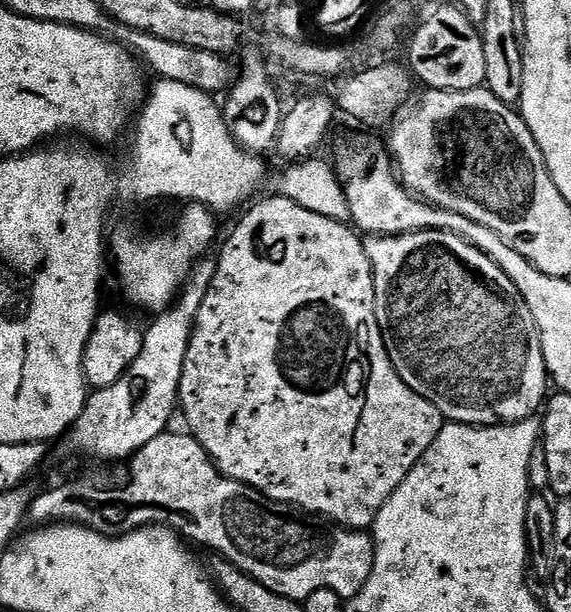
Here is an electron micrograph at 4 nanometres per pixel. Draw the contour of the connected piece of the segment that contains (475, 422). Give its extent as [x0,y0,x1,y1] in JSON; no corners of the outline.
[363,230,550,426]

